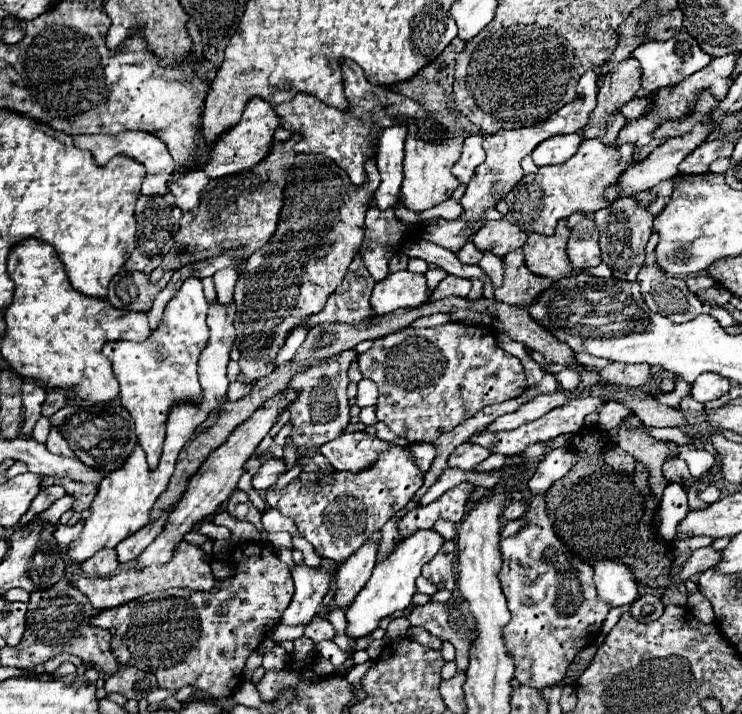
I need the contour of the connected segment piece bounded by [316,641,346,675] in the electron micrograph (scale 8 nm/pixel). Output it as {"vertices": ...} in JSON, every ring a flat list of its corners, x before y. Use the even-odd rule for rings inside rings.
{"vertices":[[322,641,322,643,318,643,318,645,316,645,316,651,318,651,320,657,332,661,332,665,338,669,340,675,346,675,344,669,342,669,342,665,344,665,344,661,346,661,346,653,344,653,334,641]]}

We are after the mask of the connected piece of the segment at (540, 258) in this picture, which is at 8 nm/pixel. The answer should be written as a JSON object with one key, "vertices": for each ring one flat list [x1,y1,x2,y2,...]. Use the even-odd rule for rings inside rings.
{"vertices":[[560,221,556,227,556,233,552,237,546,235,528,235,522,253,526,267,540,277,548,277,554,283,558,279,564,279,566,275,572,275,570,259,566,255,566,241,568,241,570,229,566,227,566,221]]}

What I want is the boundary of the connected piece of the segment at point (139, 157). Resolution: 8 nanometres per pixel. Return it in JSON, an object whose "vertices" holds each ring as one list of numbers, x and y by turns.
{"vertices":[[124,131,124,133,118,133,118,135,74,135,72,139,74,139,76,147,88,149,94,155,94,161,98,161,98,165,106,165,116,155,126,155,126,157,142,163,144,169,146,169,146,177,144,177,141,187,142,195,152,197,152,195,169,193,168,179,174,173,176,163,170,157,170,153,166,151,166,145,158,137,154,137,150,133,144,133,144,131]]}

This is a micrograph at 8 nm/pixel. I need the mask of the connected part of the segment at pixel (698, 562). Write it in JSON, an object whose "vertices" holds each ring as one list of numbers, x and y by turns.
{"vertices":[[702,547,702,549,696,549,690,557,690,561,682,567,680,573,672,573,672,579,674,581,686,581,690,579,692,575,700,575,704,573,706,569,712,569,714,563,718,563,718,555,722,555,720,551,712,549,712,547]]}

